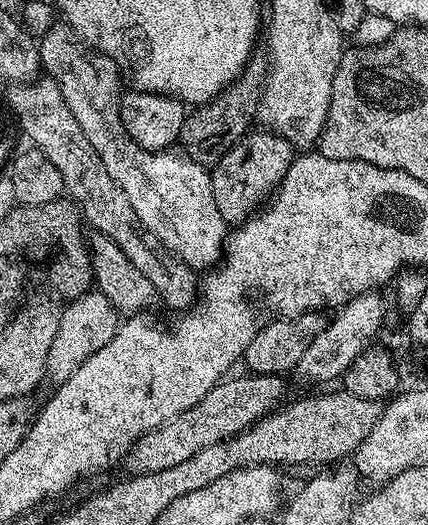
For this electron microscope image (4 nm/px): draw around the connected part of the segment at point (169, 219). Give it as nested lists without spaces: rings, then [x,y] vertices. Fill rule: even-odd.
[[[55,22],[48,33],[40,36],[38,52],[42,58],[42,71],[60,85],[60,93],[64,93],[64,101],[68,101],[68,109],[72,109],[72,117],[84,129],[84,137],[88,137],[92,149],[96,149],[96,157],[104,161],[104,169],[112,176],[112,181],[124,189],[124,197],[136,209],[136,217],[148,229],[148,233],[156,233],[156,237],[180,261],[195,269],[210,269],[221,260],[226,245],[228,225],[220,217],[220,209],[216,209],[216,197],[212,197],[212,181],[210,171],[196,161],[192,161],[181,150],[149,151],[140,149],[132,137],[128,137],[128,129],[124,129],[124,121],[120,121],[120,101],[124,94],[124,79],[116,64],[106,55],[86,46],[78,34],[65,22]]]

